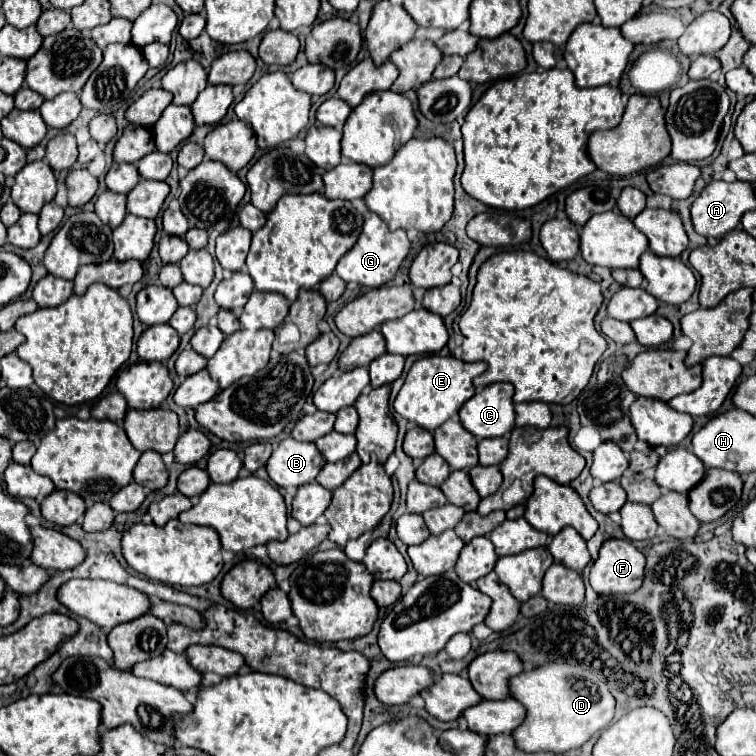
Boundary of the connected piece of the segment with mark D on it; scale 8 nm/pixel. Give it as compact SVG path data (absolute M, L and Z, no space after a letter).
M552 662L532 672L522 672L510 680L510 692L528 710L522 726L514 730L516 744L524 752L566 754L572 748L580 748L614 718L616 702L604 680L578 664Z

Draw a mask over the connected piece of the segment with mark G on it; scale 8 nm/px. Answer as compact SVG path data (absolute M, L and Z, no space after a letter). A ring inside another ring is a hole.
M368 210L364 214L364 226L358 236L358 244L352 246L350 252L346 252L346 256L340 258L336 274L346 282L356 282L368 288L380 288L394 278L408 252L410 252L410 240L406 236L406 230L390 230L388 224L380 220L380 216L376 216L376 212Z

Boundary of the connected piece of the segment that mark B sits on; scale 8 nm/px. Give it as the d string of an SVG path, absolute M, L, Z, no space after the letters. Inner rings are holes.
M284 438L268 458L266 472L276 486L294 490L316 480L324 464L324 456L320 456L312 442L296 442L294 438Z

